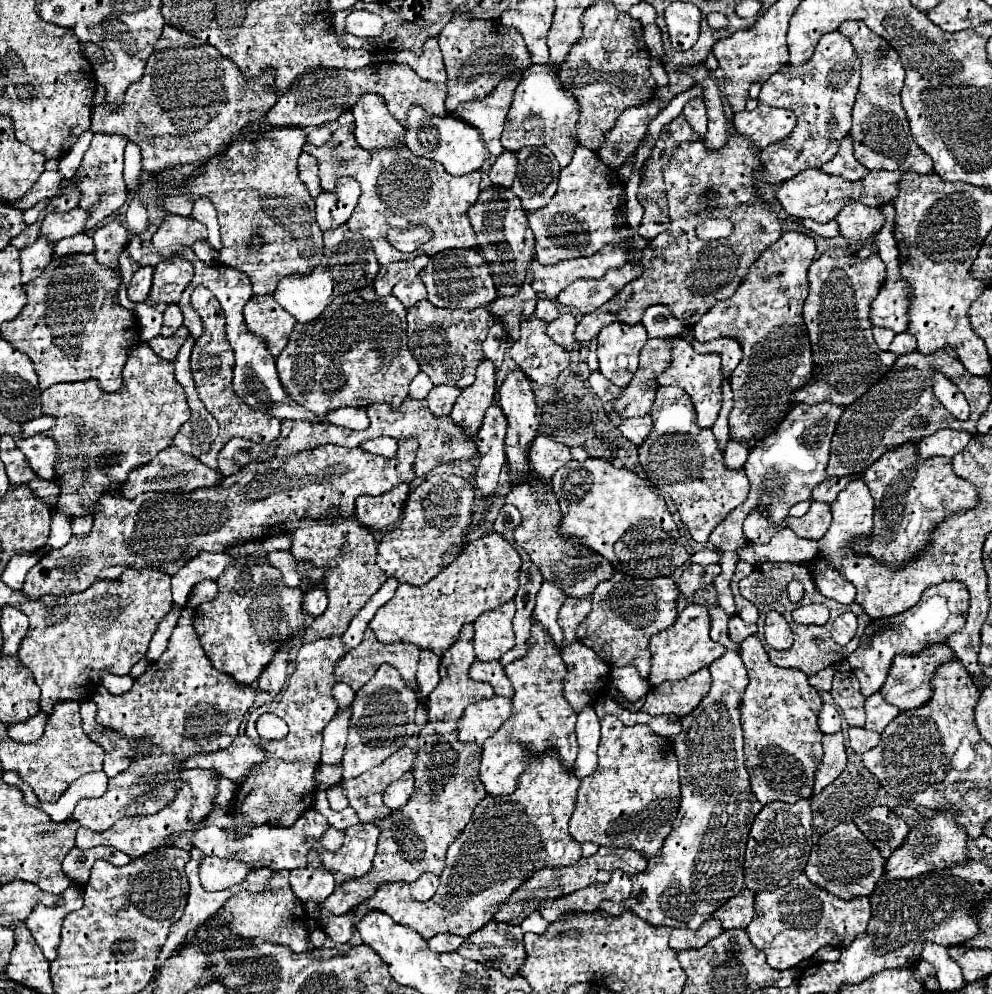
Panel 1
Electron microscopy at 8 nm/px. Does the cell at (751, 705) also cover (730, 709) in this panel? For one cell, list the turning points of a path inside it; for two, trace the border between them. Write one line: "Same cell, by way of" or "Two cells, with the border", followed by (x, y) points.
Two cells, with the border (739, 651), (742, 654), (749, 679), (741, 702), (740, 723), (743, 729), (745, 766), (749, 773), (751, 787)

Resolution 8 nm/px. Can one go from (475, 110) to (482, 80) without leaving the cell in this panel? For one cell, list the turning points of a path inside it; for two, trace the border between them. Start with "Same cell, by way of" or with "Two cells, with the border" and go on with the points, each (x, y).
Two cells, with the border (454, 114), (461, 104), (485, 99), (486, 95), (490, 95), (505, 78), (521, 76)

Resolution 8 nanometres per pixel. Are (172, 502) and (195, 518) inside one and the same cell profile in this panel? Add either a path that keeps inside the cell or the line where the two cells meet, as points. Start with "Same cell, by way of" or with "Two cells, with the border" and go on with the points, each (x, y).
Same cell, by way of (193, 514)

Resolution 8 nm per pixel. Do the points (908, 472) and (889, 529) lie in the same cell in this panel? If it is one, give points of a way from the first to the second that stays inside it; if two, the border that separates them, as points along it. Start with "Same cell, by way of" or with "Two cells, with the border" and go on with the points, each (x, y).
Same cell, by way of (894, 500)

